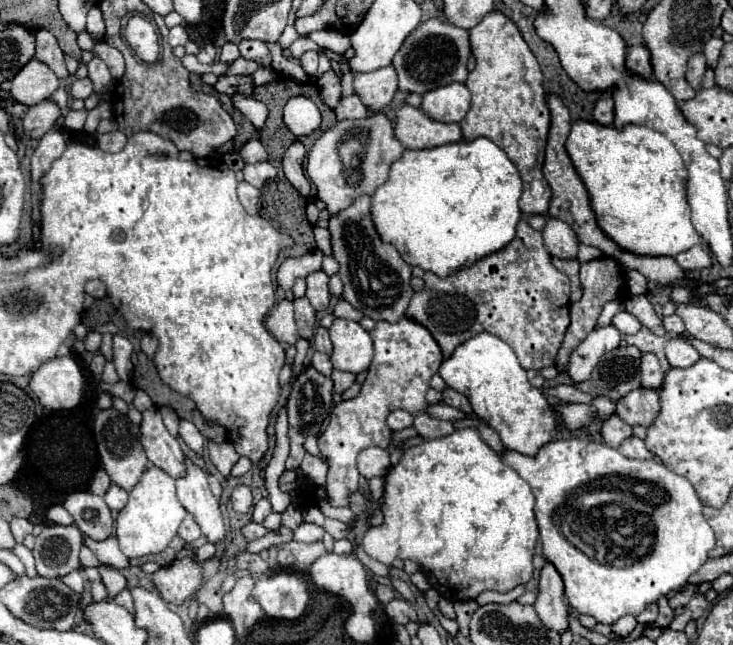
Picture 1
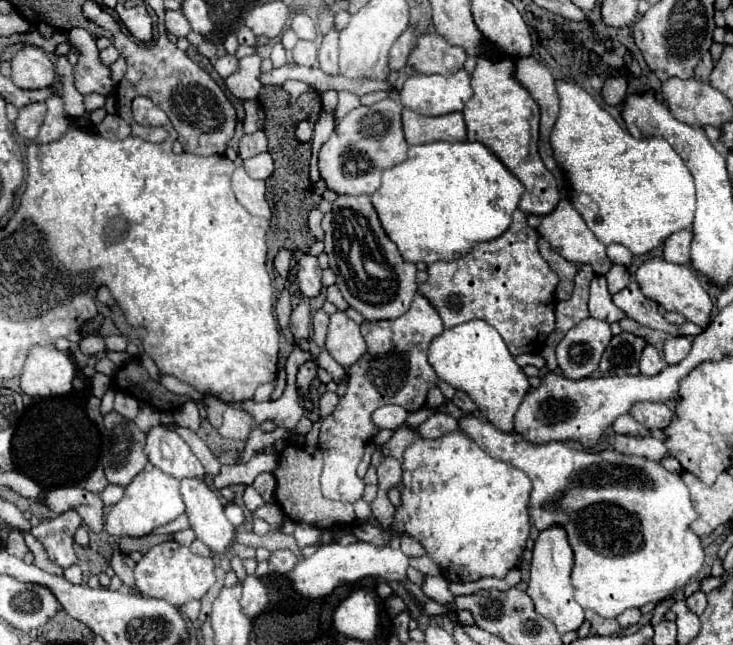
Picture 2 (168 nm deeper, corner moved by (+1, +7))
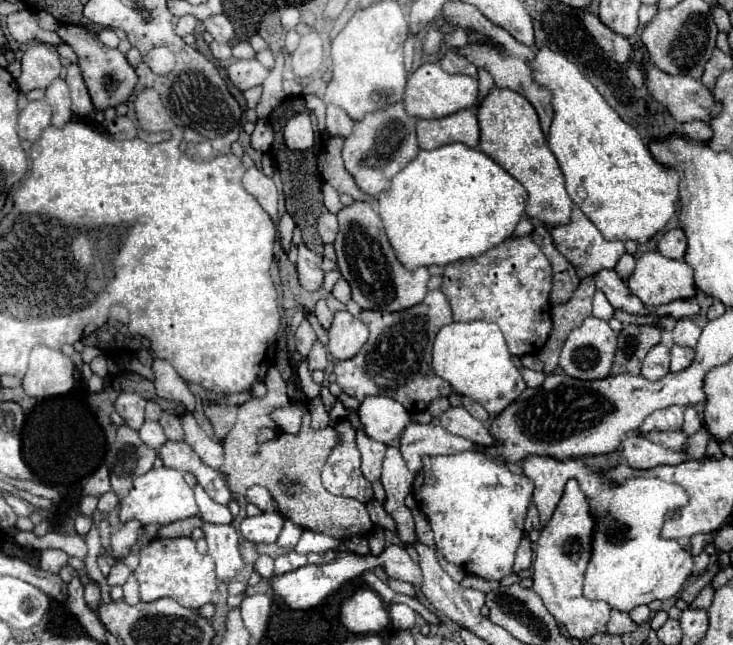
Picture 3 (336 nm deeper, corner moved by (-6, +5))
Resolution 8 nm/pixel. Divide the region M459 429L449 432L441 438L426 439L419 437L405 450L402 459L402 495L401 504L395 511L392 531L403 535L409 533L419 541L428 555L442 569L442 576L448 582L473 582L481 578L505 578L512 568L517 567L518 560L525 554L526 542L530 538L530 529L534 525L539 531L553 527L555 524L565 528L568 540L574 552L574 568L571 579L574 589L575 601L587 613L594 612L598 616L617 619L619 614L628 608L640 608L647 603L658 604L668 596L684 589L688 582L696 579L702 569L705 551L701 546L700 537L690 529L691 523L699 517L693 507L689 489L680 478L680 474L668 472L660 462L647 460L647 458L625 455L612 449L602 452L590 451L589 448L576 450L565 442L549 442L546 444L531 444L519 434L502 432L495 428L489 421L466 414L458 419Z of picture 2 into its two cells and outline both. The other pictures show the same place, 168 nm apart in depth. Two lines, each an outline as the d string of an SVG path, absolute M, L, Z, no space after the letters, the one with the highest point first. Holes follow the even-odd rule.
M471 414L461 416L458 423L458 430L473 439L486 454L527 474L532 483L528 506L532 525L539 531L555 524L565 528L574 552L571 579L575 601L587 613L594 612L604 619L617 619L628 608L641 609L647 603L657 605L684 589L698 576L704 564L705 551L700 537L692 532L690 526L699 514L680 474L668 472L660 462L625 455L614 448L594 452L589 448L576 450L569 446L568 441L531 444L515 431L502 432L489 421Z
M460 430L449 432L449 434L441 436L441 438L426 439L419 437L411 446L408 446L402 459L402 485L400 490L402 495L401 504L396 508L392 531L400 535L409 533L415 540L419 541L423 549L426 550L426 555L441 567L442 576L448 582L473 582L486 577L505 578L507 572L517 567L518 560L525 554L525 545L530 538L530 529L532 528L528 511L530 494L532 492L531 480L529 480L525 472L518 470L512 464L503 462L503 460L496 460L489 454L486 454L477 446L473 439L465 436Z

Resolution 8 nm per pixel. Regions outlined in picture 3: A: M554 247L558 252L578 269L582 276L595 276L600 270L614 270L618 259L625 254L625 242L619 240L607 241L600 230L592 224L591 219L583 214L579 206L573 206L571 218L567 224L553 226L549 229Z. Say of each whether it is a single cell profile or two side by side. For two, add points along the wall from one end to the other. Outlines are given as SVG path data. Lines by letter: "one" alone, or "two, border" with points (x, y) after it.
A: one

